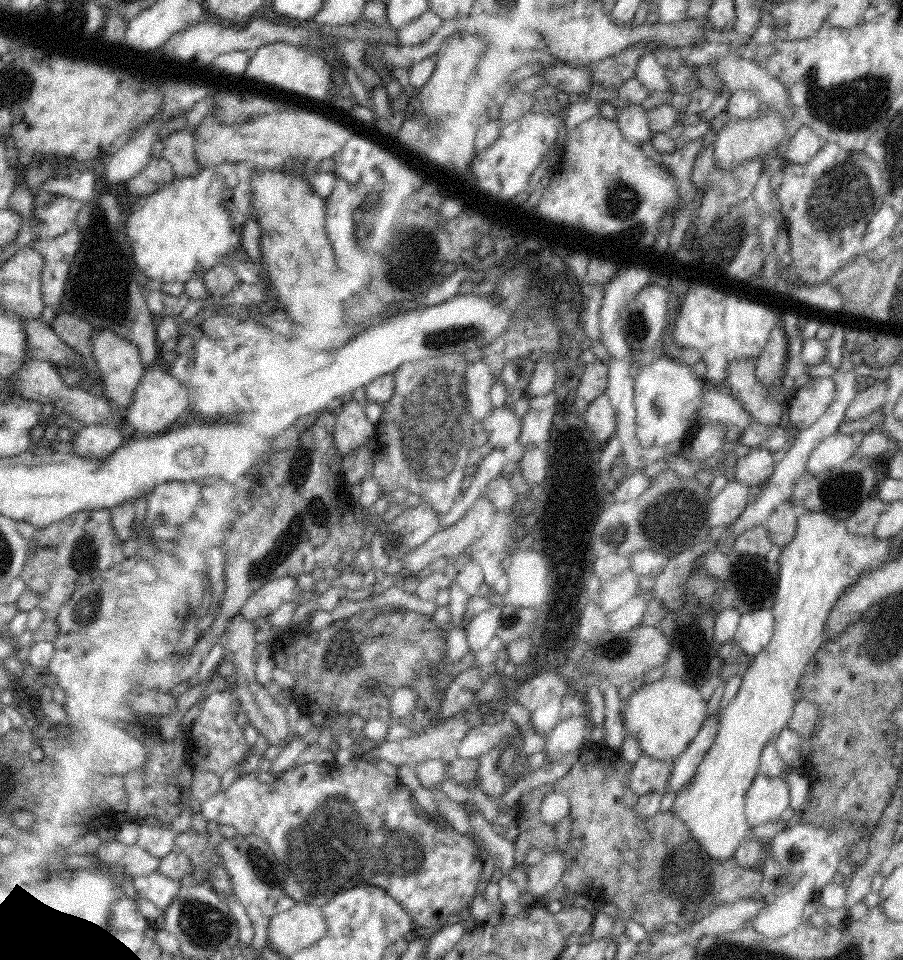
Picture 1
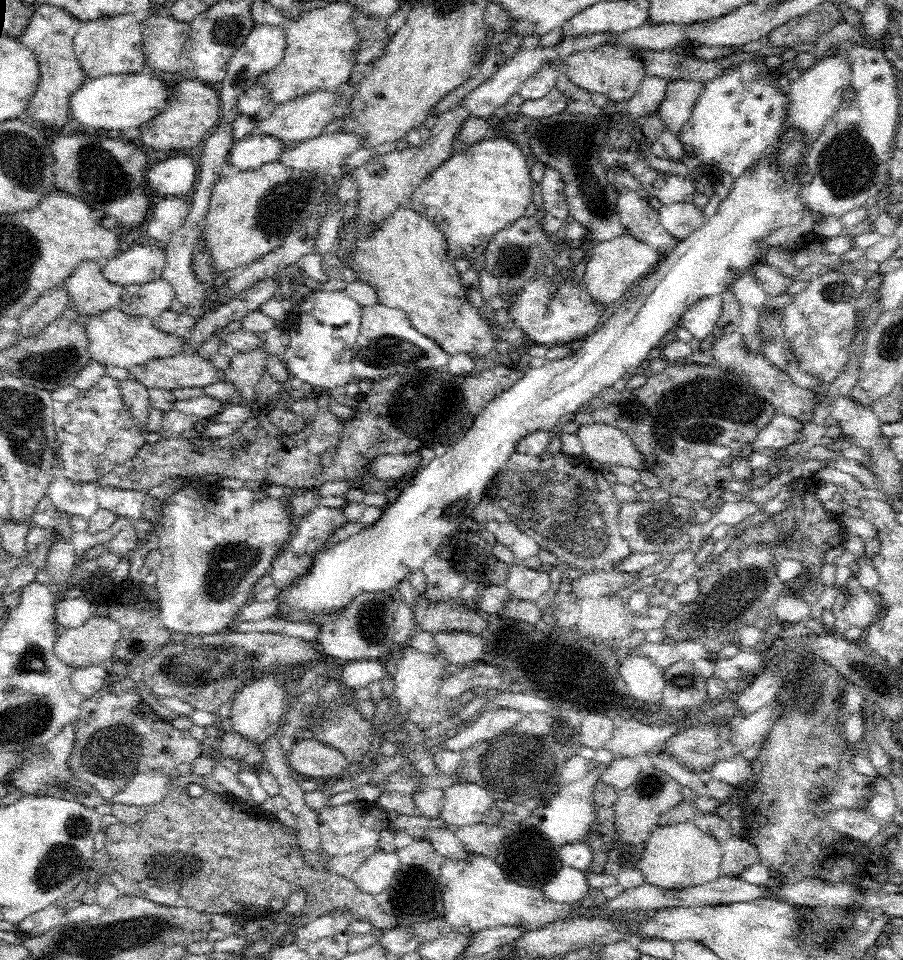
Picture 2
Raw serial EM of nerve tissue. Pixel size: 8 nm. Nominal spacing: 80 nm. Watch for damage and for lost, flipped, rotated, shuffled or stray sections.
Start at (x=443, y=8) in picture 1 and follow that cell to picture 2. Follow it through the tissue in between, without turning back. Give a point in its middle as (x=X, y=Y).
(x=90, y=291)

